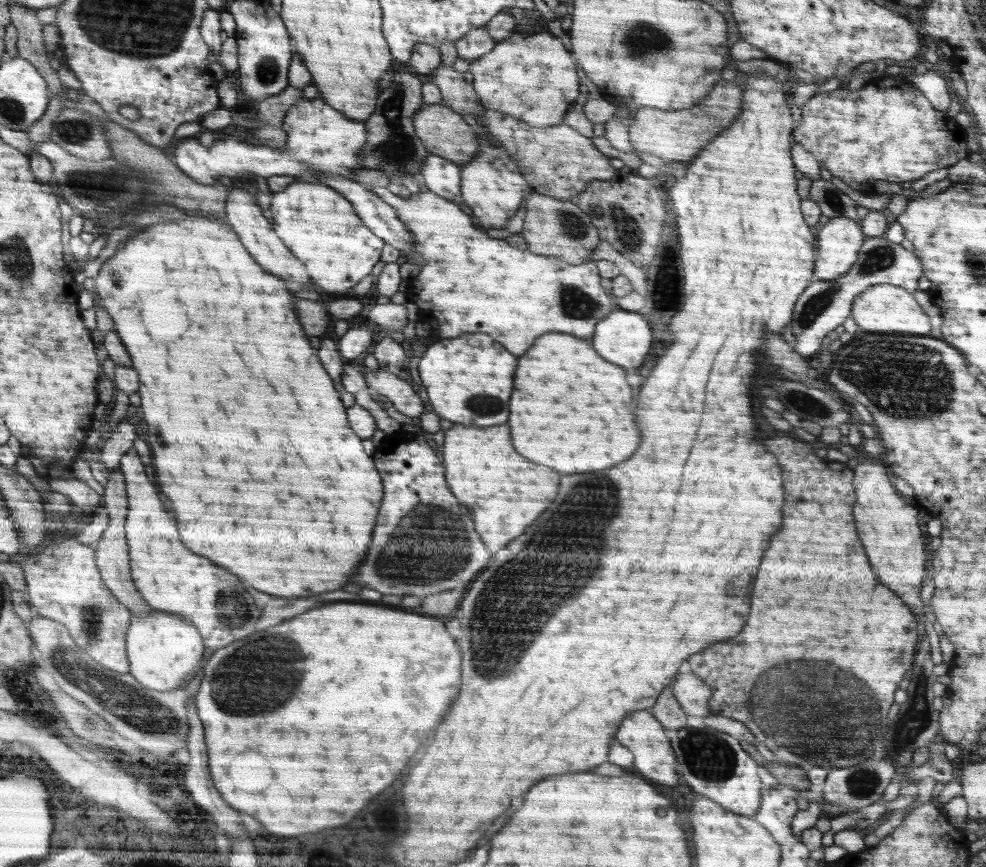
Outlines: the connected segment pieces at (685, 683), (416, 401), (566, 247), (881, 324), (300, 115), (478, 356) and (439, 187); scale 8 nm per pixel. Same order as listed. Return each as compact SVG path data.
M693 672L680 674L678 680L672 685L672 693L688 718L707 717L711 714L708 704L712 692L708 685L704 684Z
M362 363L362 372L368 388L374 388L382 399L394 406L398 412L416 419L424 412L422 400L410 388L410 384L398 375L384 369L372 371Z
M532 191L527 196L526 217L522 235L528 243L527 250L537 255L555 256L568 264L580 265L591 261L591 254L603 242L588 214L572 201L560 201L555 197Z
M875 284L853 299L850 316L866 332L908 332L908 334L928 334L930 318L924 314L920 304L900 286Z
M320 97L317 99L304 99L291 106L282 121L281 129L287 134L287 143L284 150L277 151L275 148L253 146L252 143L240 142L238 139L226 139L215 142L214 146L203 146L197 139L184 139L176 142L171 151L175 164L178 165L188 176L198 182L214 185L220 178L234 180L237 177L248 176L248 173L258 176L302 176L302 174L333 174L346 178L353 178L352 170L363 168L359 159L359 150L365 145L367 125L364 120L352 120L346 117L338 109L332 108Z
M468 334L432 344L420 360L420 378L434 412L464 426L498 426L508 420L516 356L486 334Z
M429 154L421 166L420 176L429 191L464 206L462 168L445 158Z

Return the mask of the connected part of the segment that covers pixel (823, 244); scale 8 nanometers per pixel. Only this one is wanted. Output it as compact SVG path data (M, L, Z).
M840 216L832 218L820 230L818 258L814 278L816 280L838 280L851 271L858 262L859 251L866 237L862 225L855 220Z

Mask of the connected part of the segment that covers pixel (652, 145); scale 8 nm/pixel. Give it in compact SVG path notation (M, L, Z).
M720 80L716 84L716 92L708 96L708 100L700 102L690 110L656 110L656 108L639 108L632 114L633 120L629 126L629 139L638 152L654 154L672 162L674 160L692 160L700 150L710 144L722 130L726 130L740 114L742 106L742 88L732 82Z

